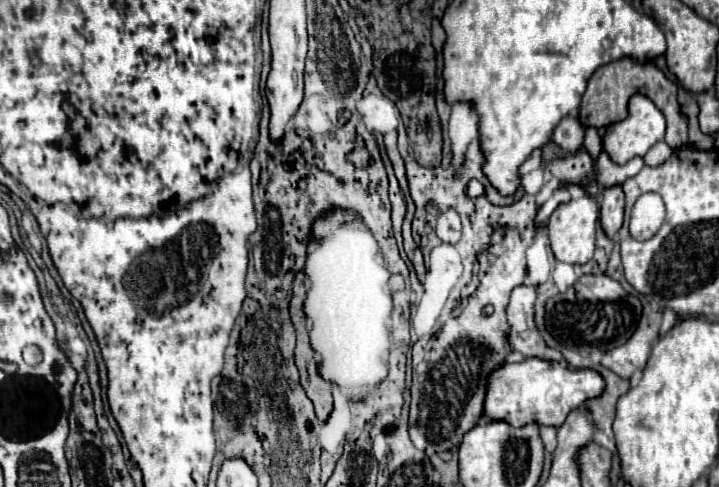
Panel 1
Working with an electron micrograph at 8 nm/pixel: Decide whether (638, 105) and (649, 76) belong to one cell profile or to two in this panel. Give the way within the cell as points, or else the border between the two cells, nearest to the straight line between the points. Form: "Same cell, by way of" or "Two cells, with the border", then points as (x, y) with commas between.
Two cells, with the border (606, 127), (615, 122), (625, 120), (628, 116), (629, 100), (635, 94), (642, 94), (650, 98), (653, 104), (664, 113), (666, 120), (664, 140)

